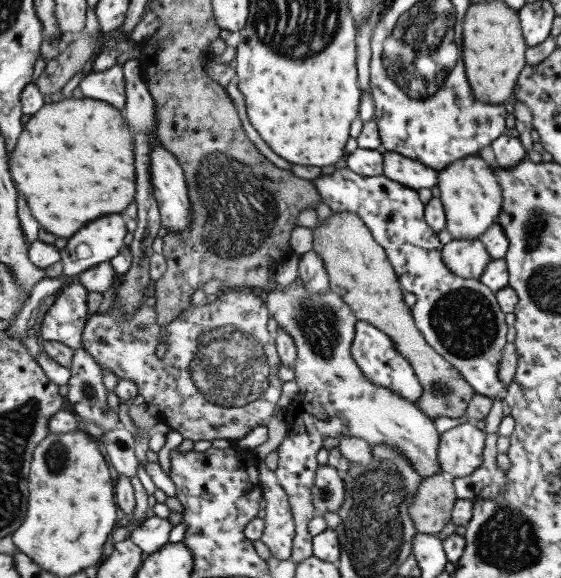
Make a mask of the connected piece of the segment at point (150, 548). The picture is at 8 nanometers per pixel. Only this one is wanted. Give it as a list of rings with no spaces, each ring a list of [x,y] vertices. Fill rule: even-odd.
[[[151,514],[135,524],[129,537],[150,555],[164,549],[169,544],[170,532],[172,532],[172,524],[166,518]]]

